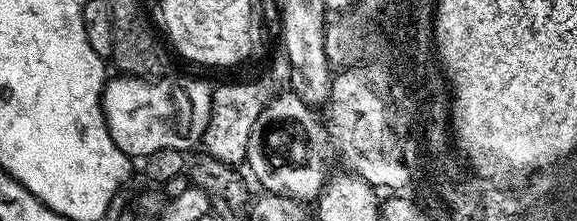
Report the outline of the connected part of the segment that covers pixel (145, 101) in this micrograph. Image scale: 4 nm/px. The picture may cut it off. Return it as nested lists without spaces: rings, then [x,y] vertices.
[[[122,74],[116,77],[106,81],[101,94],[101,107],[111,138],[125,155],[143,160],[162,148],[189,152],[204,139],[213,107],[212,85],[195,78],[183,83],[170,76],[156,80]]]

